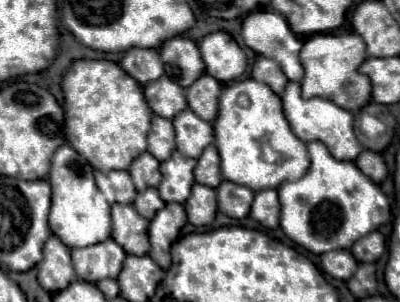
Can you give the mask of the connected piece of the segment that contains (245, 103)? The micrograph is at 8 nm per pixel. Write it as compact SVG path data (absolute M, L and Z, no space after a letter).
M252 78L225 84L218 104L218 116L212 126L222 176L234 180L234 184L246 184L254 192L258 192L258 188L278 188L278 184L286 180L298 180L298 176L304 176L310 168L307 144L292 132L282 114L280 96L270 92L266 84L258 84Z

